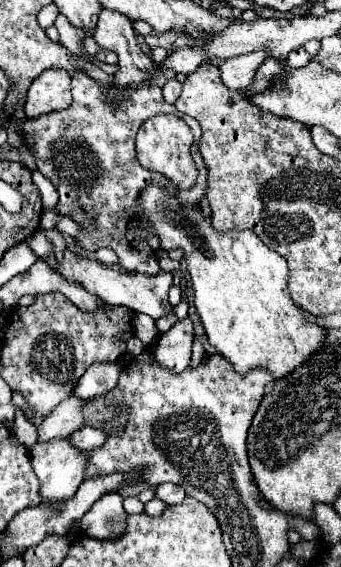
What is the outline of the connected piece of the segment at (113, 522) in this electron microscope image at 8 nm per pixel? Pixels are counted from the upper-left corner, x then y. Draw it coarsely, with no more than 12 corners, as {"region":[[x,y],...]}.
{"region":[[110,492],[80,520],[92,538],[118,538],[126,528],[124,498]]}

